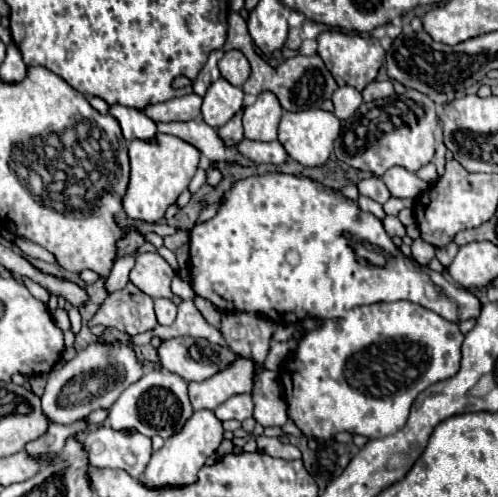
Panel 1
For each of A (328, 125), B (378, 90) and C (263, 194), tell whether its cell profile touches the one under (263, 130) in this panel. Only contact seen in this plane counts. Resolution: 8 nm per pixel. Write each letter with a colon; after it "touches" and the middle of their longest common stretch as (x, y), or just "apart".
A: touches (278, 124)
B: apart
C: apart

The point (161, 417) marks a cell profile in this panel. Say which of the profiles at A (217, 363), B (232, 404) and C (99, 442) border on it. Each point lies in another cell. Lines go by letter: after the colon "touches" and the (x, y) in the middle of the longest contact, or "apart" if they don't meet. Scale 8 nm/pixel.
A: touches (176, 374)
B: apart
C: touches (135, 431)

